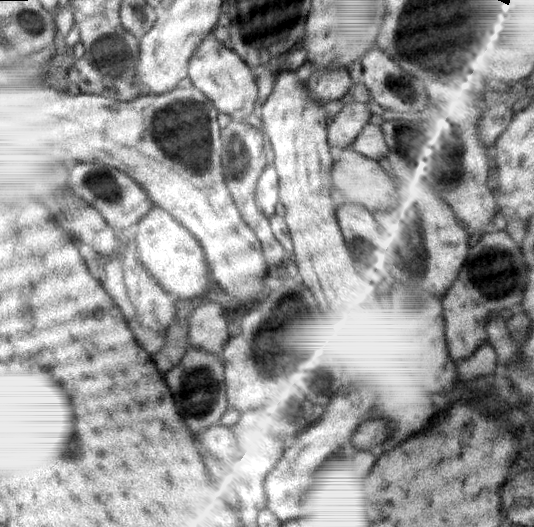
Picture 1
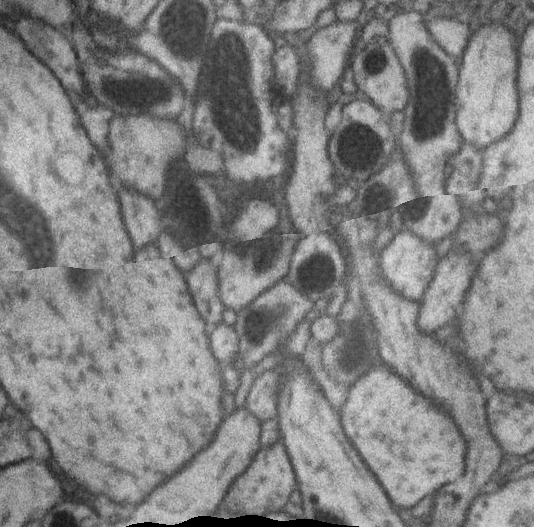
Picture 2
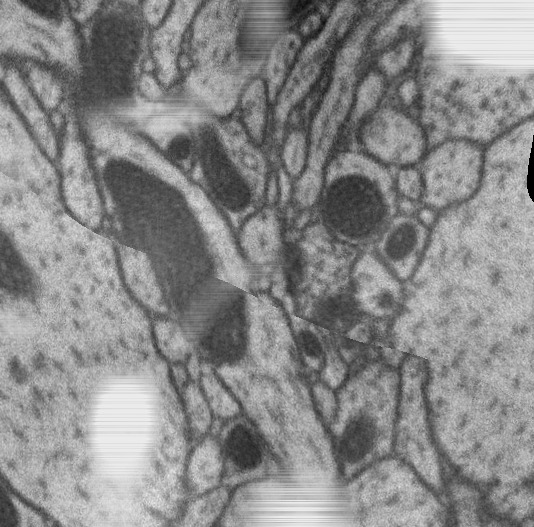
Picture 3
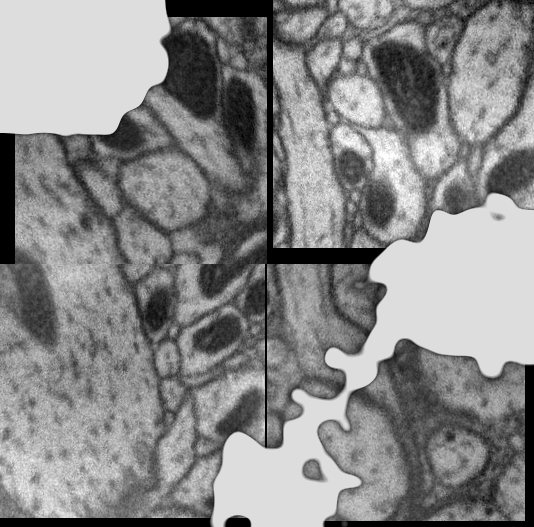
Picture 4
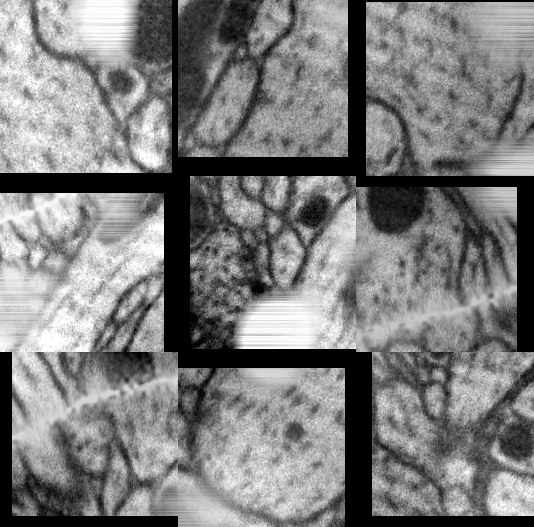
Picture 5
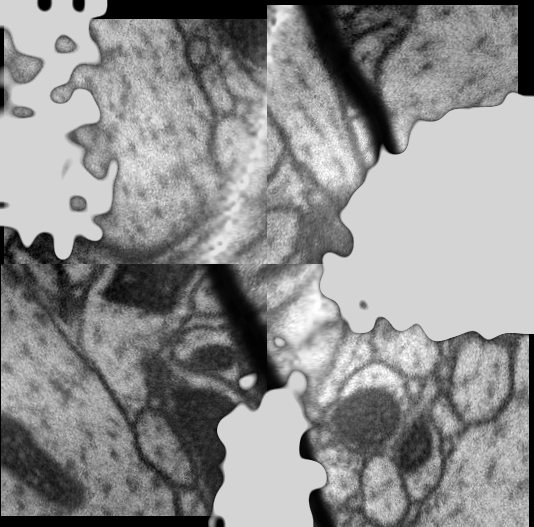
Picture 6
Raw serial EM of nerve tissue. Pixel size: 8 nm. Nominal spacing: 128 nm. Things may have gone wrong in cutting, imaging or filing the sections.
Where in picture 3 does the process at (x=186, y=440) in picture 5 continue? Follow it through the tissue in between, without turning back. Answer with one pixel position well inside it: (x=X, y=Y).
(x=199, y=414)

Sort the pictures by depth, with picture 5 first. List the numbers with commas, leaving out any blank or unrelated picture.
5, 3, 6, 2, 4, 1

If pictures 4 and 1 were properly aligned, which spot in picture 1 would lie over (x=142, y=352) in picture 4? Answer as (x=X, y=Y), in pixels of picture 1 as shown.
(x=180, y=444)

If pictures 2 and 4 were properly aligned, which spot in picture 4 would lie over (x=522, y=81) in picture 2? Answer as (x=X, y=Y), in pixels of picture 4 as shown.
(x=511, y=82)

